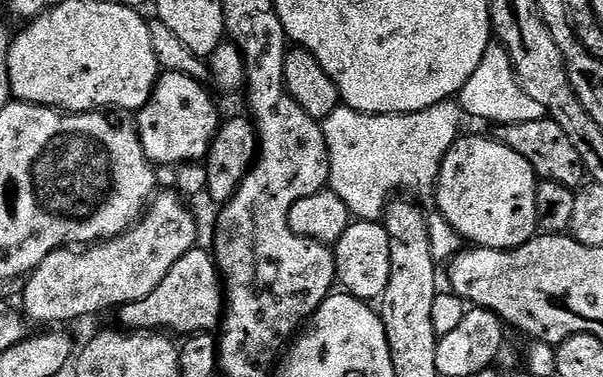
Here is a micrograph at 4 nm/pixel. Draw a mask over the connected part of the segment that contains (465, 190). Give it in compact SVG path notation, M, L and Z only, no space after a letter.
M461 134L440 162L436 187L439 214L469 244L510 251L537 234L538 176L532 162L503 138Z

